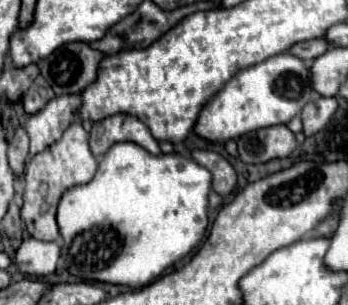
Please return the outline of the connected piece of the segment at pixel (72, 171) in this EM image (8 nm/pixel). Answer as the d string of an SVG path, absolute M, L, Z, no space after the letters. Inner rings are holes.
M72 123L60 141L52 143L48 149L36 153L26 165L26 187L24 187L24 205L22 205L22 221L26 223L30 235L42 241L60 241L60 231L56 223L56 207L62 193L70 187L88 183L98 169L98 161L88 147L88 133L82 123Z

